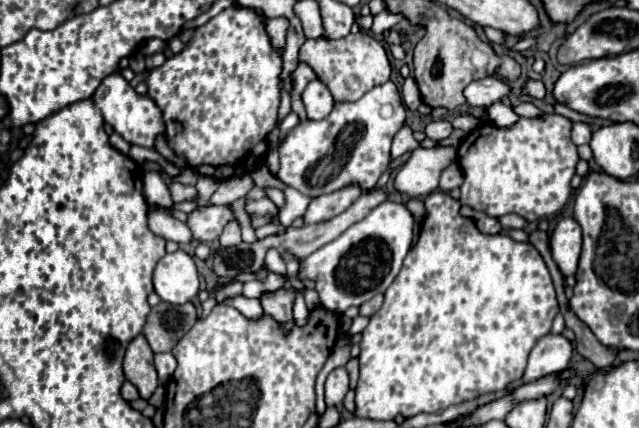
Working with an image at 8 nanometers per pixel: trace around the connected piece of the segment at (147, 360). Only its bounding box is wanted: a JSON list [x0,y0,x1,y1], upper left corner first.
[124,335,158,399]

